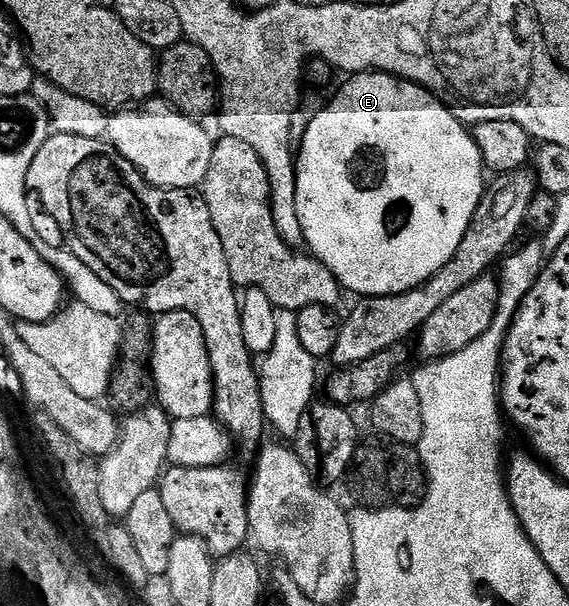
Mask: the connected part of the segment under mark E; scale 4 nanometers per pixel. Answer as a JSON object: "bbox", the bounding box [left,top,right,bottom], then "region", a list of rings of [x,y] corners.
{"bbox":[295,72,485,298],"region":[[[361,72],[350,77],[351,81],[336,94],[335,97],[328,99],[324,107],[315,113],[313,122],[309,122],[309,126],[305,130],[301,143],[297,148],[297,159],[295,161],[295,173],[297,174],[297,218],[301,222],[301,230],[303,231],[303,243],[309,249],[310,255],[314,256],[324,268],[331,271],[332,276],[338,278],[340,285],[344,289],[347,288],[351,292],[356,292],[356,297],[366,298],[368,296],[400,296],[403,292],[408,292],[414,288],[420,287],[431,279],[433,274],[437,274],[437,270],[445,267],[457,254],[457,250],[461,246],[461,242],[465,238],[465,234],[471,225],[473,214],[477,210],[477,206],[483,200],[485,191],[485,183],[483,184],[483,172],[485,173],[485,165],[483,163],[483,152],[477,146],[474,135],[469,131],[468,125],[462,124],[455,117],[454,112],[443,103],[437,96],[432,96],[430,92],[419,84],[411,84],[408,80],[398,80],[396,76],[390,76],[384,72]]]}

